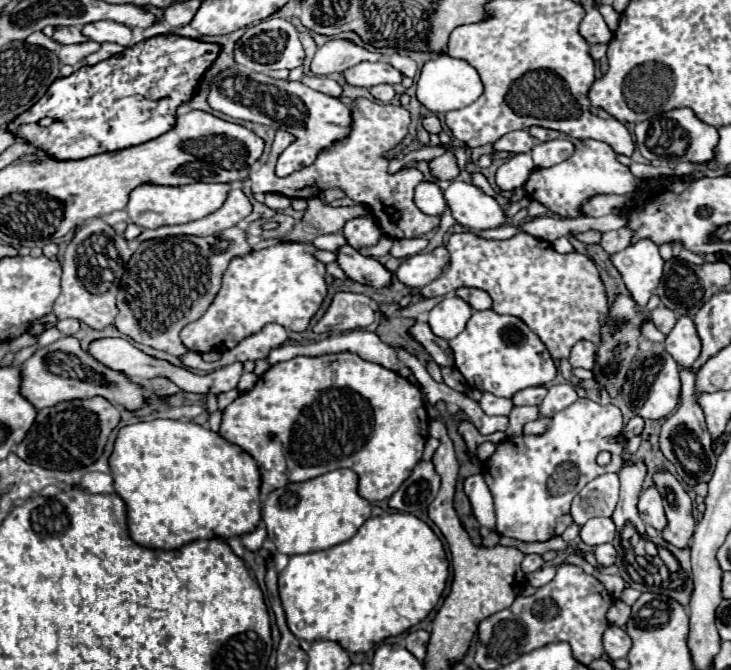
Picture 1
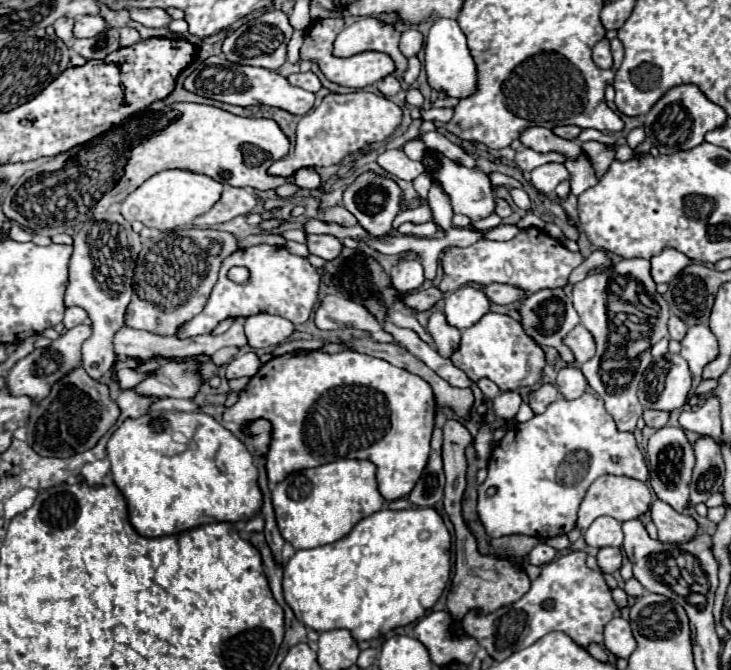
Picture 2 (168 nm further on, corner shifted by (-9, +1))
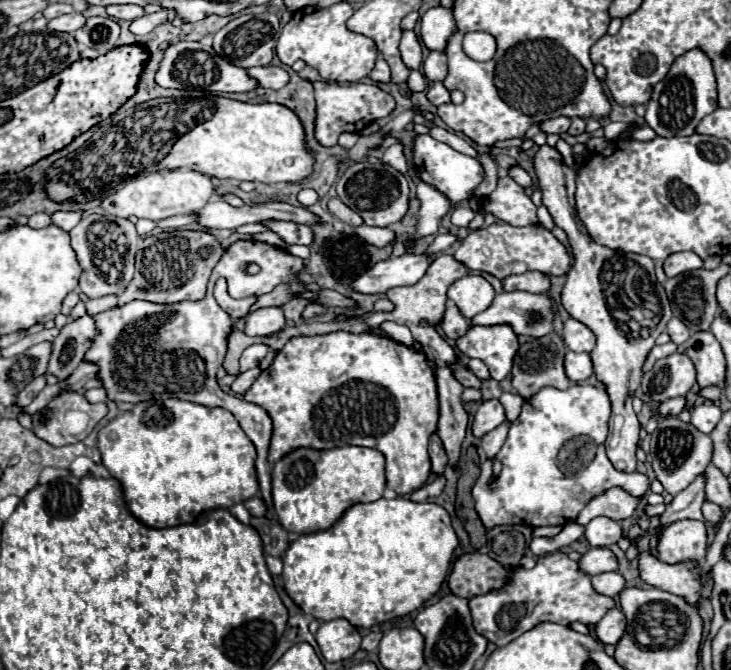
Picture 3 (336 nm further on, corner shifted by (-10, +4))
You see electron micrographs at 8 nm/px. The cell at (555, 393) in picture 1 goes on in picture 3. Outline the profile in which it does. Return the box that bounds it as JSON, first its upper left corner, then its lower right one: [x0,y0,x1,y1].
[565,352,593,382]

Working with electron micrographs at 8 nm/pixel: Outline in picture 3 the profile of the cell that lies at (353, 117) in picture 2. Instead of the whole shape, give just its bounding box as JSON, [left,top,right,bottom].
[313,82,395,148]

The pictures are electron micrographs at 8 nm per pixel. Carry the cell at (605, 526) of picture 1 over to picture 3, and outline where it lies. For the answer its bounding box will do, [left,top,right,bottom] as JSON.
[585,516,623,546]

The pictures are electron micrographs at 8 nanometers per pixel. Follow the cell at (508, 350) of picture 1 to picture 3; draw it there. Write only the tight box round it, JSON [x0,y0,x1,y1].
[455,324,519,382]

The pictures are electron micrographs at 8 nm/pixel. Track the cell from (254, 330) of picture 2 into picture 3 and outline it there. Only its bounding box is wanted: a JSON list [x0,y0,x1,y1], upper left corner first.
[245,308,285,336]

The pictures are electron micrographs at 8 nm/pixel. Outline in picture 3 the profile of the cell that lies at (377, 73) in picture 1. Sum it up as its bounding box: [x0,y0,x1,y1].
[277,2,379,82]

